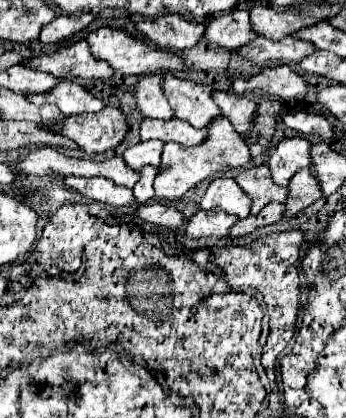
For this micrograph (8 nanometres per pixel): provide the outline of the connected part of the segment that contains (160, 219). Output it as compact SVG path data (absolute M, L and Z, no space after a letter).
M160 202L156 204L142 204L138 210L136 210L136 216L146 220L146 222L152 222L156 226L164 226L164 228L176 228L184 222L184 216L172 208L172 206L164 206Z

